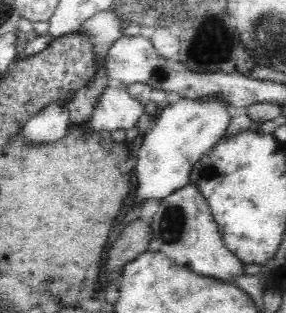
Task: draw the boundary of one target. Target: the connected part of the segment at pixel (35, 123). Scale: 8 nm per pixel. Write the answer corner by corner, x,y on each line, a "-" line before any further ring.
56,99
42,107
38,113
30,117
22,129
26,141
36,143
52,143
66,135
66,129
70,125
69,108
66,101

